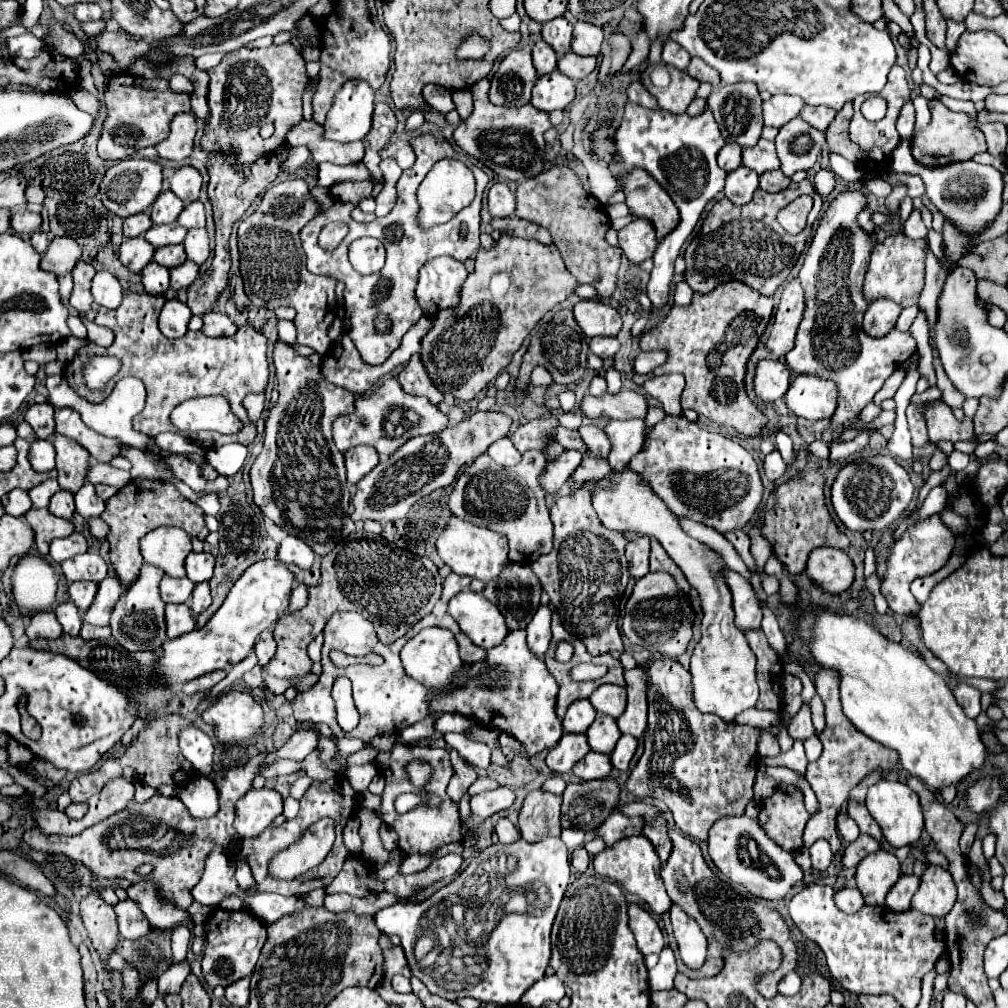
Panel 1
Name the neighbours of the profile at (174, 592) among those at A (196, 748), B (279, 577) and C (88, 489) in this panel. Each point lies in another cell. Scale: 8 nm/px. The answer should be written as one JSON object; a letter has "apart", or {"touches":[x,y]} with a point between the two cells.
{"A":"apart","B":"apart","C":"apart"}

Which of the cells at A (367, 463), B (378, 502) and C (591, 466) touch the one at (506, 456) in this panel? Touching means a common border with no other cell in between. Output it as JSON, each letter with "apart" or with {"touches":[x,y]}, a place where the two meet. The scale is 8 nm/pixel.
{"A":"apart","B":{"touches":[494,442]},"C":"apart"}

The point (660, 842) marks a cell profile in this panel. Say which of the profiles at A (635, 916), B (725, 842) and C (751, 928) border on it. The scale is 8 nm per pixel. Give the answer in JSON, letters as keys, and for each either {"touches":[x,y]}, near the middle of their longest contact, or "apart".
{"A":"apart","B":"apart","C":{"touches":[671,845]}}

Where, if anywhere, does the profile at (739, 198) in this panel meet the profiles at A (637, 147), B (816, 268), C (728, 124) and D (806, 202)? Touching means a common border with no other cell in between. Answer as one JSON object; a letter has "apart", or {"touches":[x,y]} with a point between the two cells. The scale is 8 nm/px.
{"A":{"touches":[724,183]},"B":"apart","C":"apart","D":"apart"}

